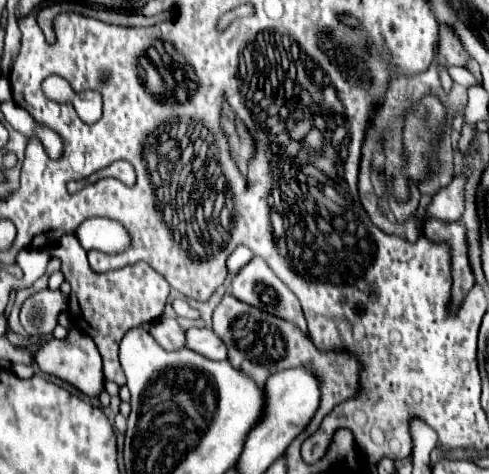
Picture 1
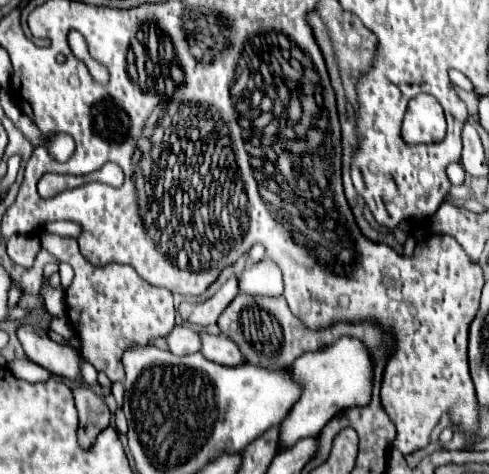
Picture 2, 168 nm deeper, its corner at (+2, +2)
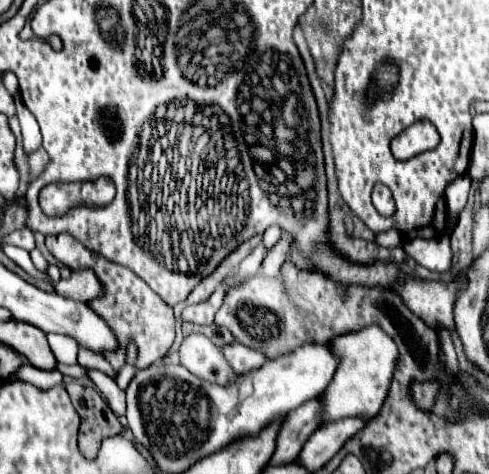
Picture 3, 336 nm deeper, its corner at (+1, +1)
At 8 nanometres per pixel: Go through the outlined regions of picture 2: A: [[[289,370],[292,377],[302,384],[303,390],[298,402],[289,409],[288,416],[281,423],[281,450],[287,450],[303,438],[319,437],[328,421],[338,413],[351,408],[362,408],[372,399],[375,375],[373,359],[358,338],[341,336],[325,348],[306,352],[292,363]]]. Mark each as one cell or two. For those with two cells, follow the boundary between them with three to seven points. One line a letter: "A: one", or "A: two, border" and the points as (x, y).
A: one

